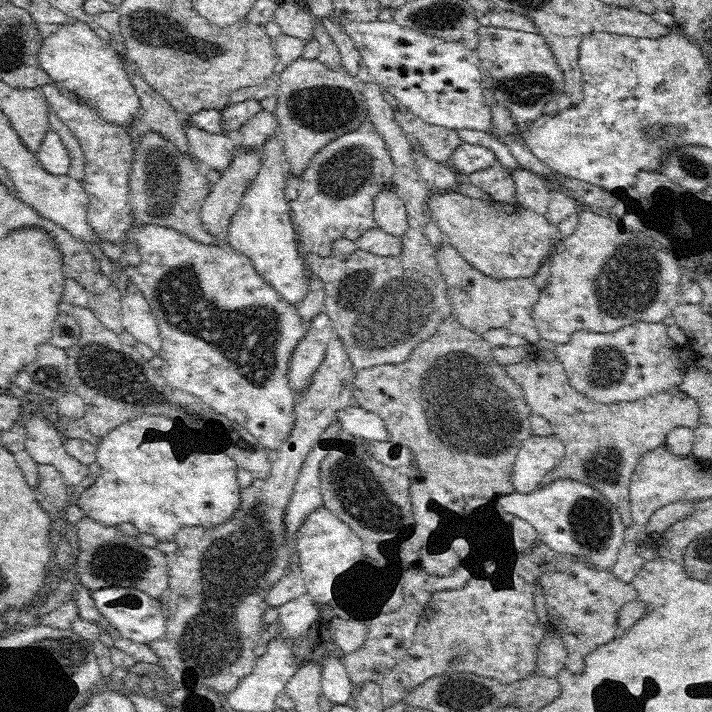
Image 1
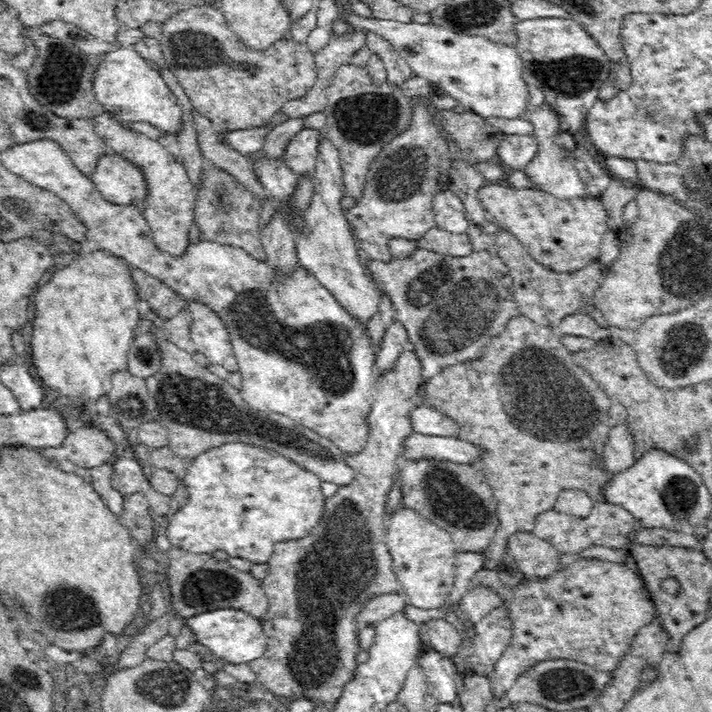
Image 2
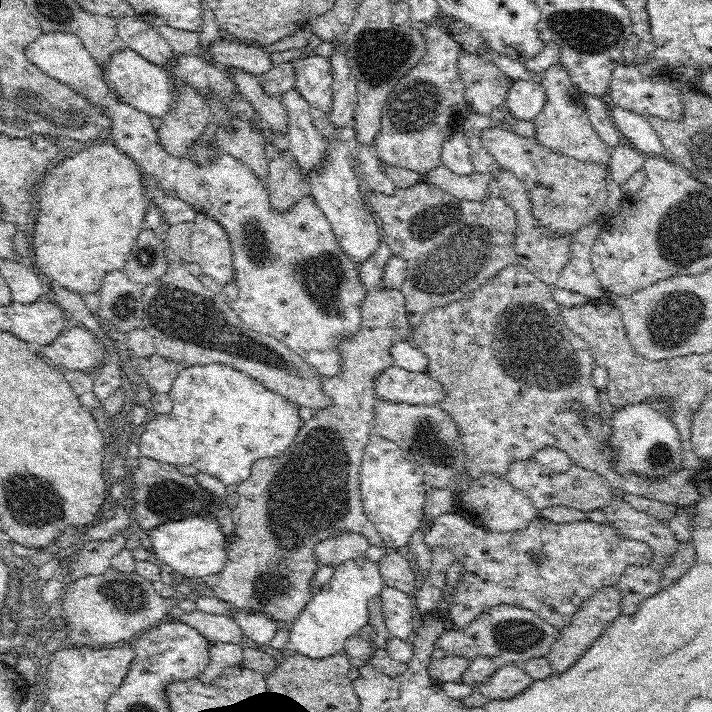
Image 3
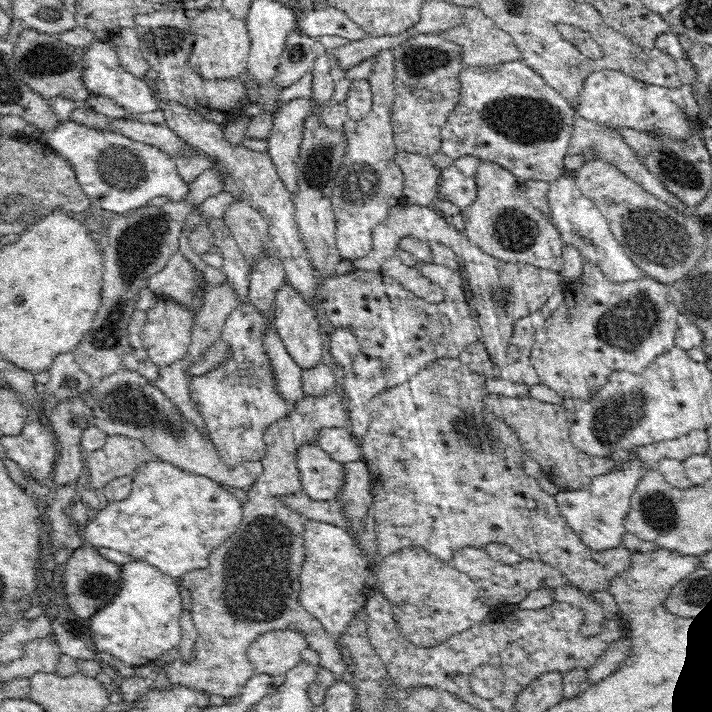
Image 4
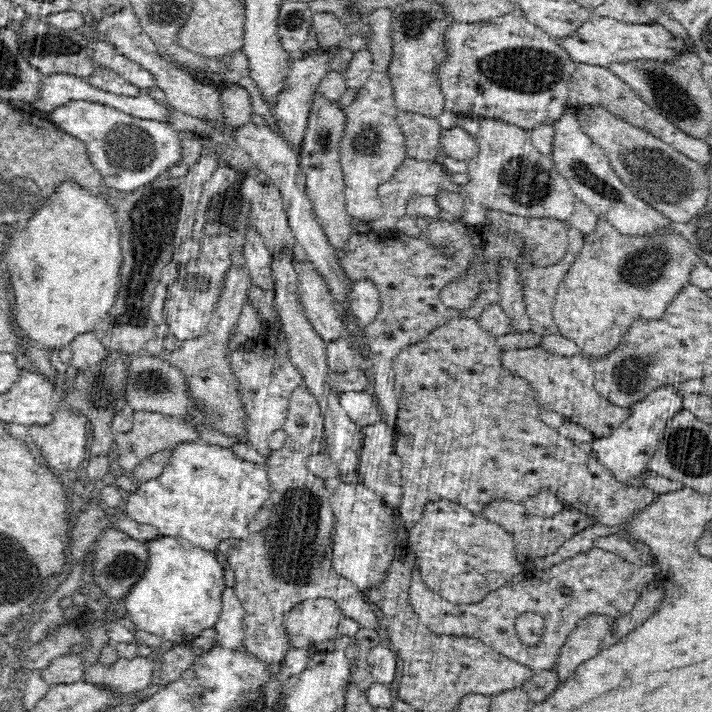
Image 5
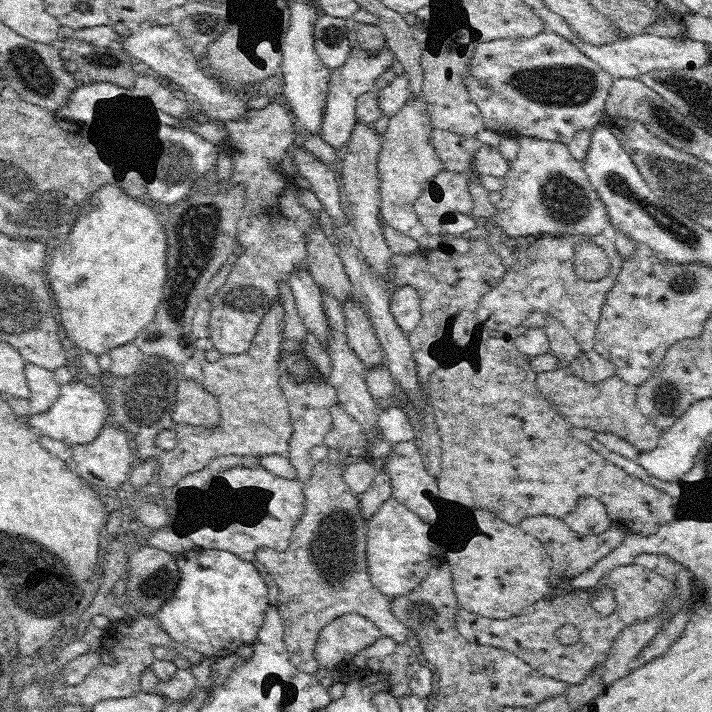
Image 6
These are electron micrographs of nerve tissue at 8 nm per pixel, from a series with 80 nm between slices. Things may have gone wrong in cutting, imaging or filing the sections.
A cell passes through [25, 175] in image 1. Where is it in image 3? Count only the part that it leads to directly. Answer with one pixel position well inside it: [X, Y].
[295, 283]

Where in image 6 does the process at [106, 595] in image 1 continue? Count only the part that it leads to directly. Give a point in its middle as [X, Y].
[221, 602]

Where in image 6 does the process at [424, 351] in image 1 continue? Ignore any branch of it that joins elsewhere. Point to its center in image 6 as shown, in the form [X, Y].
[505, 449]

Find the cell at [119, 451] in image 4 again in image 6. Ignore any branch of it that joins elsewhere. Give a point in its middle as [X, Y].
[256, 421]

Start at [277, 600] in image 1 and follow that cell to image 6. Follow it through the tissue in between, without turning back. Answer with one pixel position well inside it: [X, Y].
[343, 639]

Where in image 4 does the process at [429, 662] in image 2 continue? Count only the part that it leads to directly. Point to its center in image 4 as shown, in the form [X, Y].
[340, 701]

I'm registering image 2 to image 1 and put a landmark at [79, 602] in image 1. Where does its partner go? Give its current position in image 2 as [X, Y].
[173, 627]

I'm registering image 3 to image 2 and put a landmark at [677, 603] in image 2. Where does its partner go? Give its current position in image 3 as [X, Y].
[635, 564]

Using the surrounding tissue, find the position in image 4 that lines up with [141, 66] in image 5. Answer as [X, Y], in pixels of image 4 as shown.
[145, 92]

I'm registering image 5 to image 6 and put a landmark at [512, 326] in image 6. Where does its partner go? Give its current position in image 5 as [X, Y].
[478, 313]

